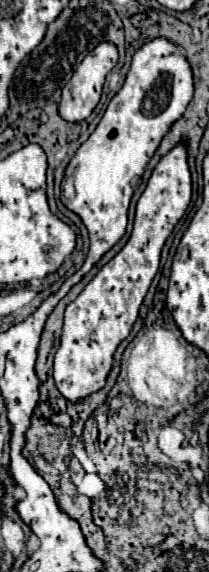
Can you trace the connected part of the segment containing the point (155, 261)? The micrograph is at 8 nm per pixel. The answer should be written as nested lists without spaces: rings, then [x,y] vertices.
[[[180,141],[154,167],[150,181],[136,205],[134,229],[124,249],[112,261],[108,261],[78,295],[78,299],[66,307],[60,349],[54,355],[54,381],[58,391],[70,403],[80,403],[106,385],[112,371],[114,353],[130,335],[148,287],[158,273],[162,247],[176,223],[186,213],[190,201],[192,175],[186,143]]]

